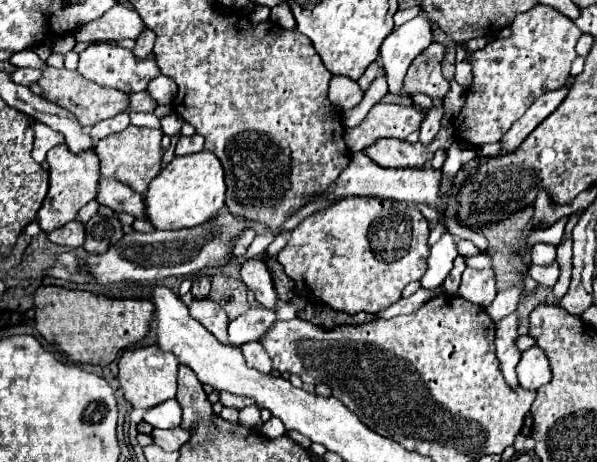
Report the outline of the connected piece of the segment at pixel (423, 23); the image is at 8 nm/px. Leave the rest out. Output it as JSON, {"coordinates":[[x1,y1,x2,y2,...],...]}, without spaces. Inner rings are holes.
{"coordinates":[[417,16,405,24,401,24,397,30,393,30,380,47,380,60,387,72,389,92,401,94,403,78,411,62,427,50,427,46,433,42,431,24,427,18]]}

